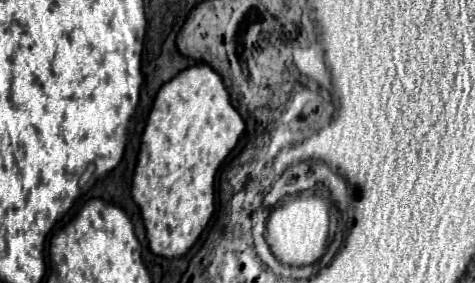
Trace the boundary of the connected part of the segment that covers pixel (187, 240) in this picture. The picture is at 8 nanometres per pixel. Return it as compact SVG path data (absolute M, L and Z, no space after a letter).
M208 65L184 69L158 91L132 177L132 197L142 209L152 253L182 257L198 241L214 213L216 171L242 133L244 121L230 105L222 79Z

